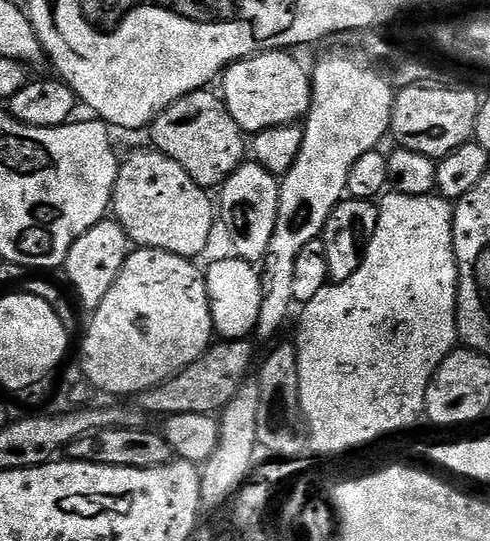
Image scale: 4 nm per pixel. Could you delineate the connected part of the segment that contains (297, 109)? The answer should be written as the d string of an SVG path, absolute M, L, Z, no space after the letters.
M286 49L264 50L262 54L253 54L249 58L242 58L239 62L232 62L221 75L223 103L229 108L229 116L237 120L244 135L254 136L263 130L289 126L306 119L307 110L311 107L311 74L294 58L294 53Z

